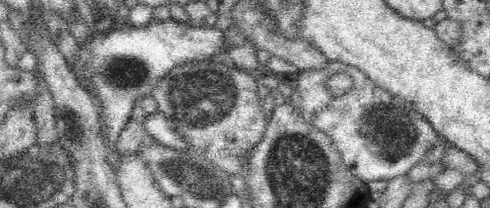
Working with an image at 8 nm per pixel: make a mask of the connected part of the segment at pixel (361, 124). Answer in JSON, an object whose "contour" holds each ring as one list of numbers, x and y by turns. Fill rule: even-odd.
{"contour":[[329,63,323,69,299,71,293,79,293,87,301,93,301,103,297,107,301,117,335,141,343,165,347,165,347,169,351,169,351,173,355,173,365,185,373,181,389,183,405,177,439,145,439,133,435,133,425,117,413,111,409,101,377,87,377,83,373,83,373,79,359,67],[335,73,349,73,353,79,353,89,341,97,331,97,327,89,327,81]]}

